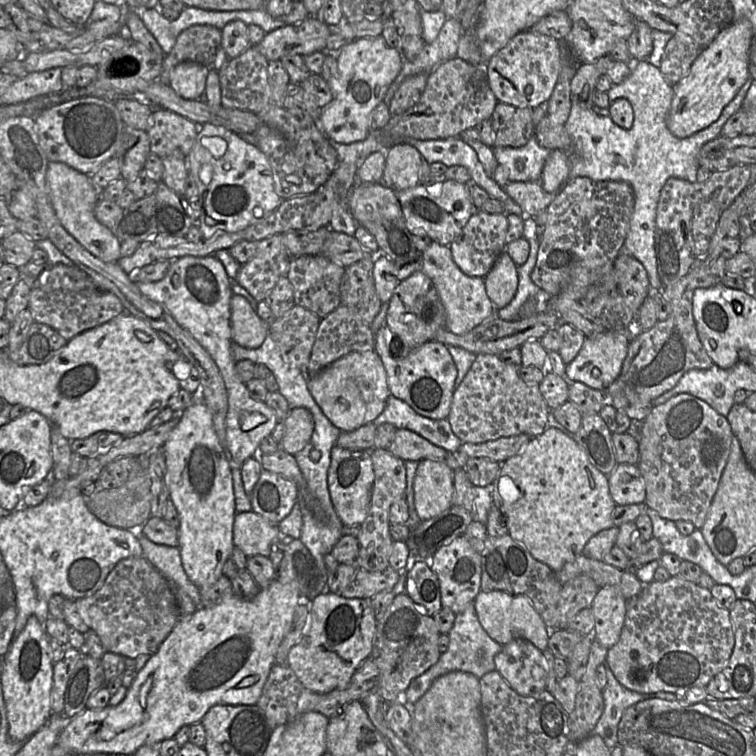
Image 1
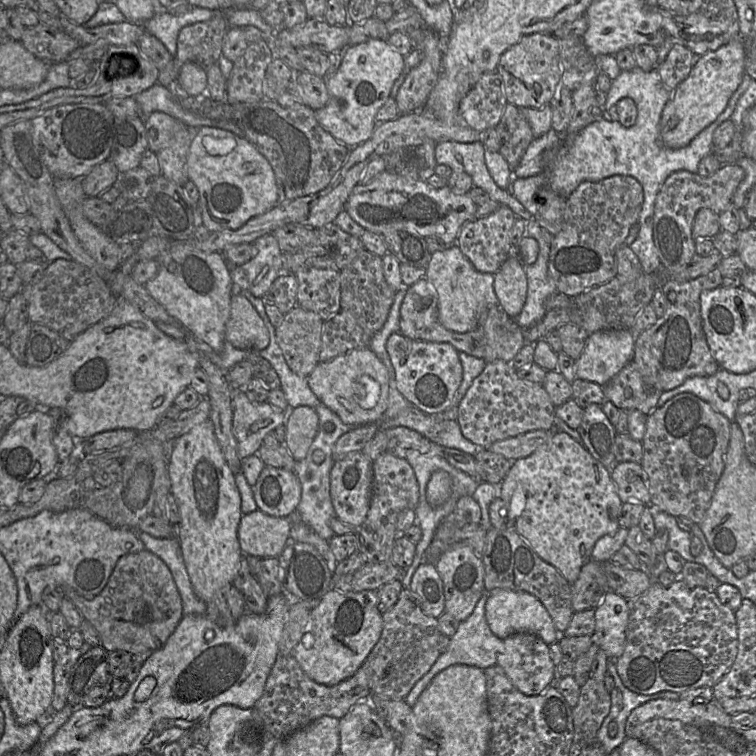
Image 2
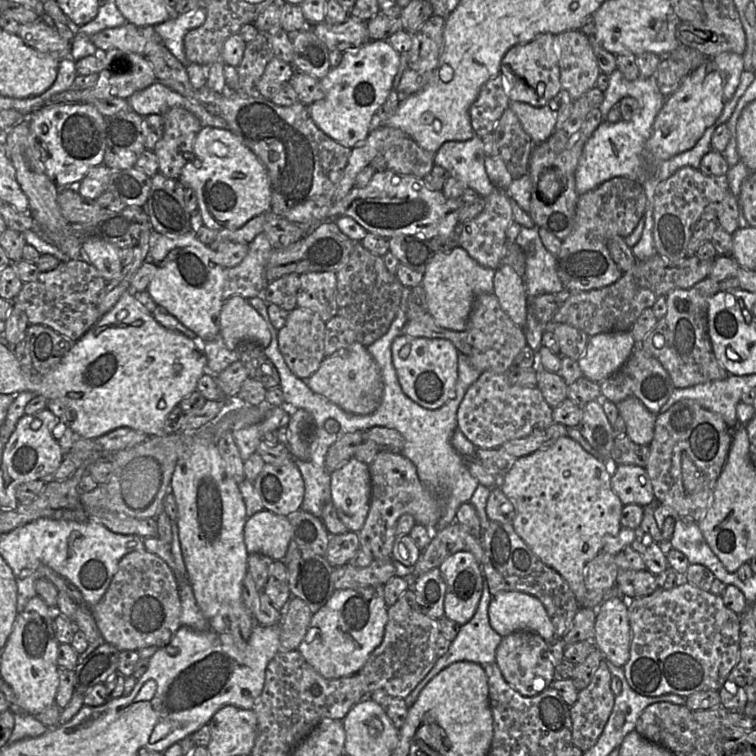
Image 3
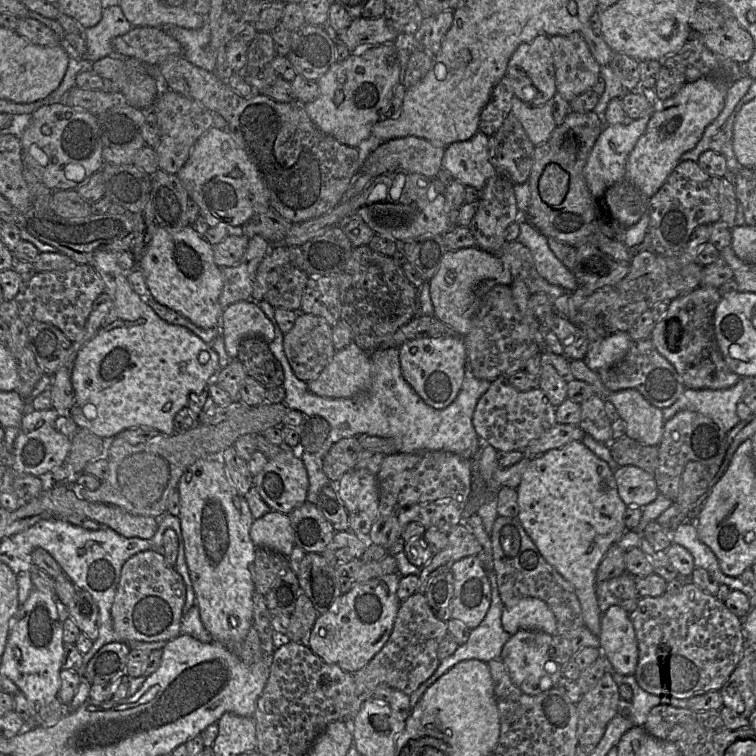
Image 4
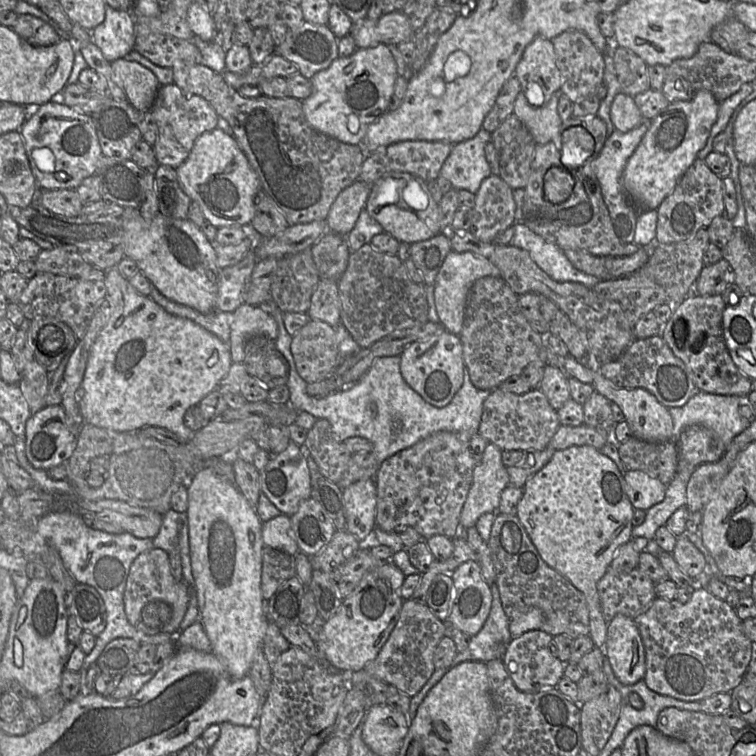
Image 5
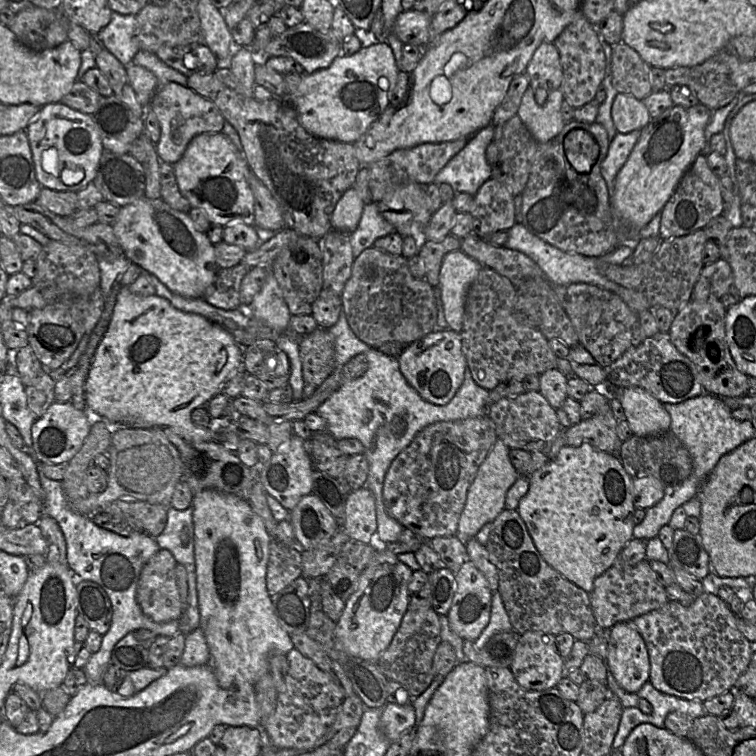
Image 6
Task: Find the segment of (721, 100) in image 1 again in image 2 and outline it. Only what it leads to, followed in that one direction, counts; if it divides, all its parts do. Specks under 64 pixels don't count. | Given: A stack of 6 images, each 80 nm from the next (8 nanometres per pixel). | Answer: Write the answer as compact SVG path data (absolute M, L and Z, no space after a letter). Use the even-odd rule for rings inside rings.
M740 36L699 56L689 75L671 92L660 118L661 143L671 149L687 146L726 108L745 74L745 48Z

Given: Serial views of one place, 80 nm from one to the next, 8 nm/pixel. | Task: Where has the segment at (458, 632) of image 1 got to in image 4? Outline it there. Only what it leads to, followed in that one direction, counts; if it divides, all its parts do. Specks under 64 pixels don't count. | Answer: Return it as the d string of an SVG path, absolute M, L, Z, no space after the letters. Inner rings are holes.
M493 571L489 573L489 578L491 602L485 618L476 628L470 630L467 642L458 646L451 656L440 661L432 676L409 695L410 712L427 688L457 663L469 659L477 659L488 663L490 660L500 657L501 650L511 635L502 627L501 615L504 605L499 596Z

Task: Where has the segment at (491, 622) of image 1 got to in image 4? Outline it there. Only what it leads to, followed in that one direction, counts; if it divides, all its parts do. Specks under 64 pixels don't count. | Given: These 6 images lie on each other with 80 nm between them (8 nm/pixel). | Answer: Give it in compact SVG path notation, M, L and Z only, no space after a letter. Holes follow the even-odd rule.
M521 598L516 605L505 607L501 623L510 635L519 630L537 630L556 635L555 616L547 604L538 598Z

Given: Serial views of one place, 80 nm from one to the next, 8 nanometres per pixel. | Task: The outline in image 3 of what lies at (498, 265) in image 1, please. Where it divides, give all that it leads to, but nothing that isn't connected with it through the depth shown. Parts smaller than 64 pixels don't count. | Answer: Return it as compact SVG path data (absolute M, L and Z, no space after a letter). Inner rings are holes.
M501 264L493 277L493 293L501 308L520 328L526 325L528 298L523 277L506 264Z

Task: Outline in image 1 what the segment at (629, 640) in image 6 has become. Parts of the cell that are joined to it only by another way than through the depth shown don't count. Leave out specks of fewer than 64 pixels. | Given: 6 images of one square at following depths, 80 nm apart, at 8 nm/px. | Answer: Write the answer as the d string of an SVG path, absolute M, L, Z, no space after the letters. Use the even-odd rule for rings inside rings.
M612 585L599 588L593 600L591 608L595 626L592 635L607 649L620 638L626 616L626 602L620 589Z

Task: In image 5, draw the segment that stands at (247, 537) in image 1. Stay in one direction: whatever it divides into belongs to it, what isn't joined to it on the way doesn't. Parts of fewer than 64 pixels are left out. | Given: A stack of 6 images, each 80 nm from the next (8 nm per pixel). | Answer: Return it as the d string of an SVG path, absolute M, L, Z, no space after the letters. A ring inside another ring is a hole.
M280 514L262 525L262 539L266 547L296 555L299 552L298 545L293 538L291 518Z

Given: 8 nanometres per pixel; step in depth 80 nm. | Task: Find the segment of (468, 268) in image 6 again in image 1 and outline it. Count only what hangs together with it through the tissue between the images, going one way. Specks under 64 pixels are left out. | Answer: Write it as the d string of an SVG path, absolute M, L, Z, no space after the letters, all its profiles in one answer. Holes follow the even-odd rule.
M433 241L423 252L422 268L433 282L444 306L445 328L453 334L463 335L495 314L495 308L486 293L484 278L463 273L453 260L449 246Z

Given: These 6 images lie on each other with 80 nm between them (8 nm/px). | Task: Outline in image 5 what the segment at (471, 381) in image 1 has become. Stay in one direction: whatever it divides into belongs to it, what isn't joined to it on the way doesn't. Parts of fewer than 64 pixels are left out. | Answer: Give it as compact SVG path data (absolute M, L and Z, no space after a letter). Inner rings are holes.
M497 387L483 403L478 434L502 451L536 451L547 448L560 425L557 411L539 388L533 388L524 394L515 394Z

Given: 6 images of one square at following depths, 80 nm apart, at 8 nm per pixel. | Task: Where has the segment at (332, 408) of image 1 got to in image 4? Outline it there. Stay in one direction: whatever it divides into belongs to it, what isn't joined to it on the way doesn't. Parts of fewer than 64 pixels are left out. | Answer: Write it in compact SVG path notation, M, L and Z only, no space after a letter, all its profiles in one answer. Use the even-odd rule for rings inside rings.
M355 342L336 351L332 360L319 374L307 383L309 391L317 396L329 398L355 398L368 391L371 385L371 362L368 352Z

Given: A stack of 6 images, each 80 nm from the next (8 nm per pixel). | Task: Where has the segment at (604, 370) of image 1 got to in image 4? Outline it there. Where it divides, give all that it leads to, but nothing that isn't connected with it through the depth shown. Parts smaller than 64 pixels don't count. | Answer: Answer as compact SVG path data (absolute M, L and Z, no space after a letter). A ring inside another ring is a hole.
M628 332L611 333L599 341L589 342L589 349L583 361L596 372L608 369L627 354L634 341Z

